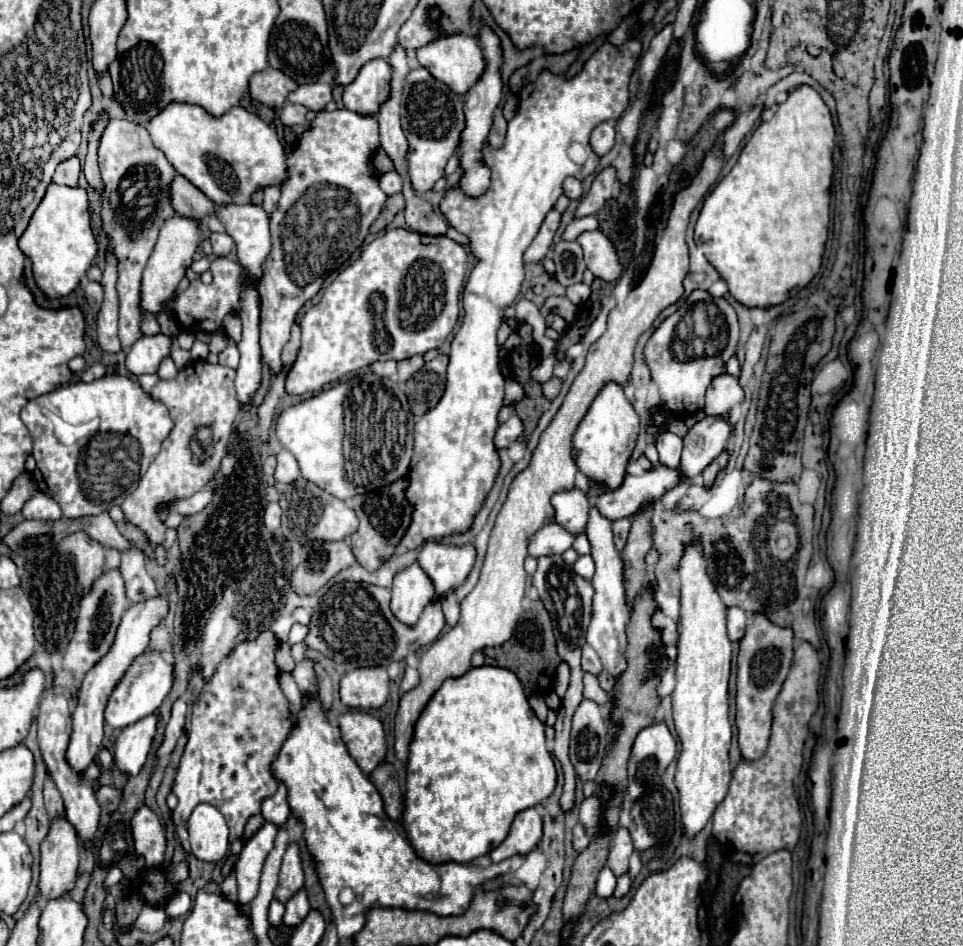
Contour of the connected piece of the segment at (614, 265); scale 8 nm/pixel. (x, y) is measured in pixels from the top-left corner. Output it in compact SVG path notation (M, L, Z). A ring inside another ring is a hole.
M600 230L580 234L578 242L584 248L586 266L596 278L602 278L606 282L614 282L620 278L622 264L618 260L616 248Z

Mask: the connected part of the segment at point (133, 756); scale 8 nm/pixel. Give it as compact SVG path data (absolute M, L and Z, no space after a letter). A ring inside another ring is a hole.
M158 712L124 728L120 732L120 736L116 738L114 766L122 774L136 776L140 772L140 768L144 766L146 756L150 752L152 738L156 734L156 722L158 722Z

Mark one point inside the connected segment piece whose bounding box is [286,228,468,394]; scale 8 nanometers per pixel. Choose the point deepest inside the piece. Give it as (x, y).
(400, 298)

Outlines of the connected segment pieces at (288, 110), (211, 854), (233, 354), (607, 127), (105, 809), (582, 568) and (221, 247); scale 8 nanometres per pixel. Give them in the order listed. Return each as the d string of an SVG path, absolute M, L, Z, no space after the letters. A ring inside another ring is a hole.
M286 102L286 104L282 106L280 120L282 120L282 124L286 124L286 126L294 126L294 124L304 122L306 112L308 112L308 110L306 110L304 106L298 106L298 104L292 104L292 102Z
M198 804L188 818L192 854L204 862L220 862L228 856L228 826L224 816L208 804Z
M230 342L230 344L226 346L226 350L220 352L218 364L228 366L228 368L236 368L236 366L238 366L238 360L240 360L240 354L238 354L238 350L236 350L236 344Z
M602 122L590 134L590 146L598 156L604 156L614 146L614 124Z
M100 786L100 790L96 790L96 800L100 804L102 814L110 816L122 800L122 792L118 788L112 788L112 786Z
M580 556L580 558L576 560L576 564L572 566L572 570L574 570L578 576L582 576L584 580L590 580L592 574L594 574L594 562L592 562L590 556Z
M212 233L209 239L212 242L214 256L228 256L228 252L234 248L232 238L226 233Z

